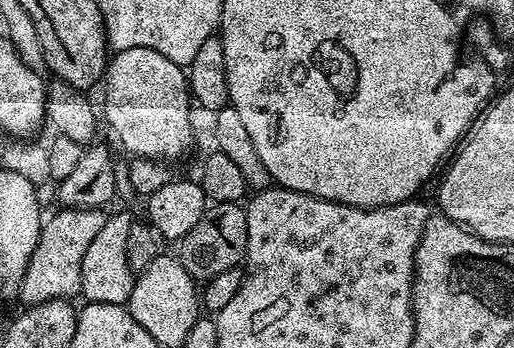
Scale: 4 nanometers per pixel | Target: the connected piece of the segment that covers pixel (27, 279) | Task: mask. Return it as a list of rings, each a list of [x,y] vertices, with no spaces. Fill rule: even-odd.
[[[67,207],[57,209],[53,216],[41,224],[39,241],[27,269],[23,273],[19,299],[22,304],[32,305],[52,299],[69,299],[81,290],[83,257],[91,245],[91,240],[103,229],[106,212],[99,207]]]

